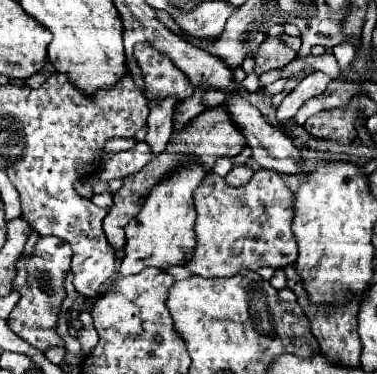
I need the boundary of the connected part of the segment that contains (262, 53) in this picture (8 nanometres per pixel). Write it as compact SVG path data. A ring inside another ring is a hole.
M266 37L256 55L254 71L262 75L272 69L282 69L284 63L290 63L292 59L294 59L294 51L290 47L286 47L278 37Z

